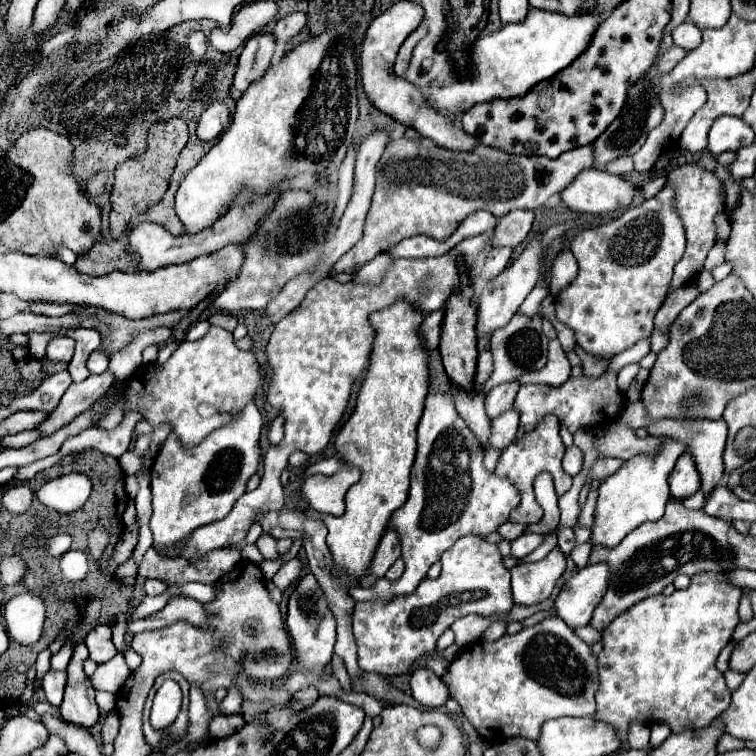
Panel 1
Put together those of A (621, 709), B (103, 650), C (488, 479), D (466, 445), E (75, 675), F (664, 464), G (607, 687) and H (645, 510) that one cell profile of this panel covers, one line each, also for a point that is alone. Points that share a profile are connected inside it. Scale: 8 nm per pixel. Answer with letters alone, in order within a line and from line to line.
A G
B
C D
E
F H

